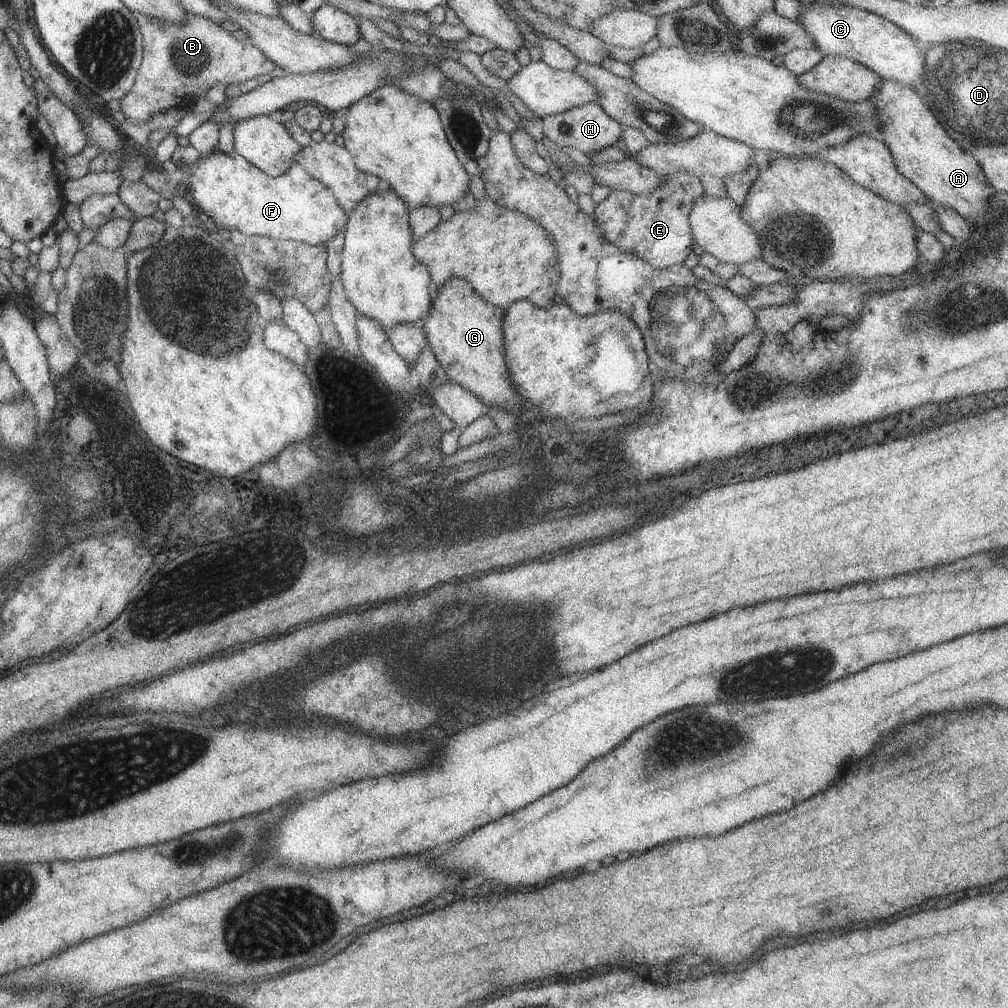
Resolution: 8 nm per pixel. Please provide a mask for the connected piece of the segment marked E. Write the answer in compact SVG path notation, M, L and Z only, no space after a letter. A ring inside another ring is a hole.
M680 171L662 177L662 184L650 194L634 194L611 190L607 198L596 205L594 219L604 238L623 251L632 252L647 260L654 268L682 264L694 250L694 237L689 214L692 204L704 196L699 177Z

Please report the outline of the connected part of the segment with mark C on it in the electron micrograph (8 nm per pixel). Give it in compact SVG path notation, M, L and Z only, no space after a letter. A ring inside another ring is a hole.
M814 2L812 6L802 6L802 16L800 16L799 20L796 20L802 24L802 28L808 32L808 36L814 40L814 48L818 48L820 52L822 52L822 56L844 56L844 58L850 58L850 60L854 60L854 62L858 62L858 64L862 64L862 66L866 66L872 70L872 72L876 72L880 78L886 80L894 80L894 82L898 82L900 84L904 84L904 86L912 86L912 88L917 91L924 91L924 76L926 76L926 56L924 56L924 50L920 48L919 44L916 44L917 40L913 36L910 36L906 30L902 30L896 24L892 24L889 20L882 18L882 16L878 14L874 14L872 12L868 12L867 10L862 10L862 8L856 8L854 6L844 6L844 4L839 3L838 6L834 6L834 4L818 4L818 2Z

